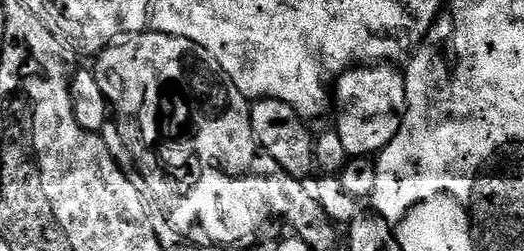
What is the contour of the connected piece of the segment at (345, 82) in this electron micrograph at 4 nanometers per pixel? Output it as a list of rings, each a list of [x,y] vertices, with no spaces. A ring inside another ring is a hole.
[[[383,62],[373,66],[355,66],[349,72],[342,73],[336,81],[336,87],[332,92],[332,100],[336,105],[336,112],[338,108],[338,124],[336,124],[336,131],[340,134],[340,139],[343,140],[345,148],[350,151],[351,157],[369,157],[371,154],[377,154],[383,148],[388,146],[388,142],[392,142],[392,138],[396,138],[396,134],[402,125],[402,116],[406,113],[406,77],[401,71],[398,72],[397,67],[391,66],[389,63]]]

